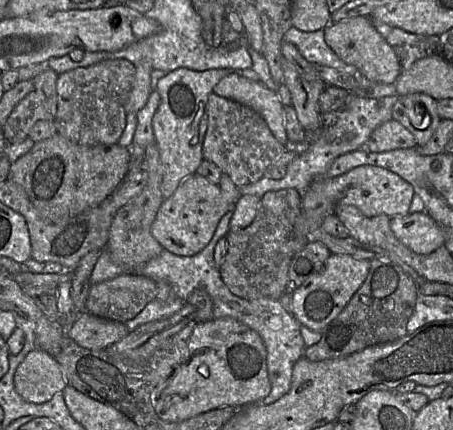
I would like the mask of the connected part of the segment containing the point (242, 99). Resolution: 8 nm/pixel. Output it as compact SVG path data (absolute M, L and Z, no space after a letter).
M238 72L222 78L213 91L221 97L248 106L259 113L266 121L274 137L281 144L288 145L284 105L276 91L268 89L259 81L250 81Z

